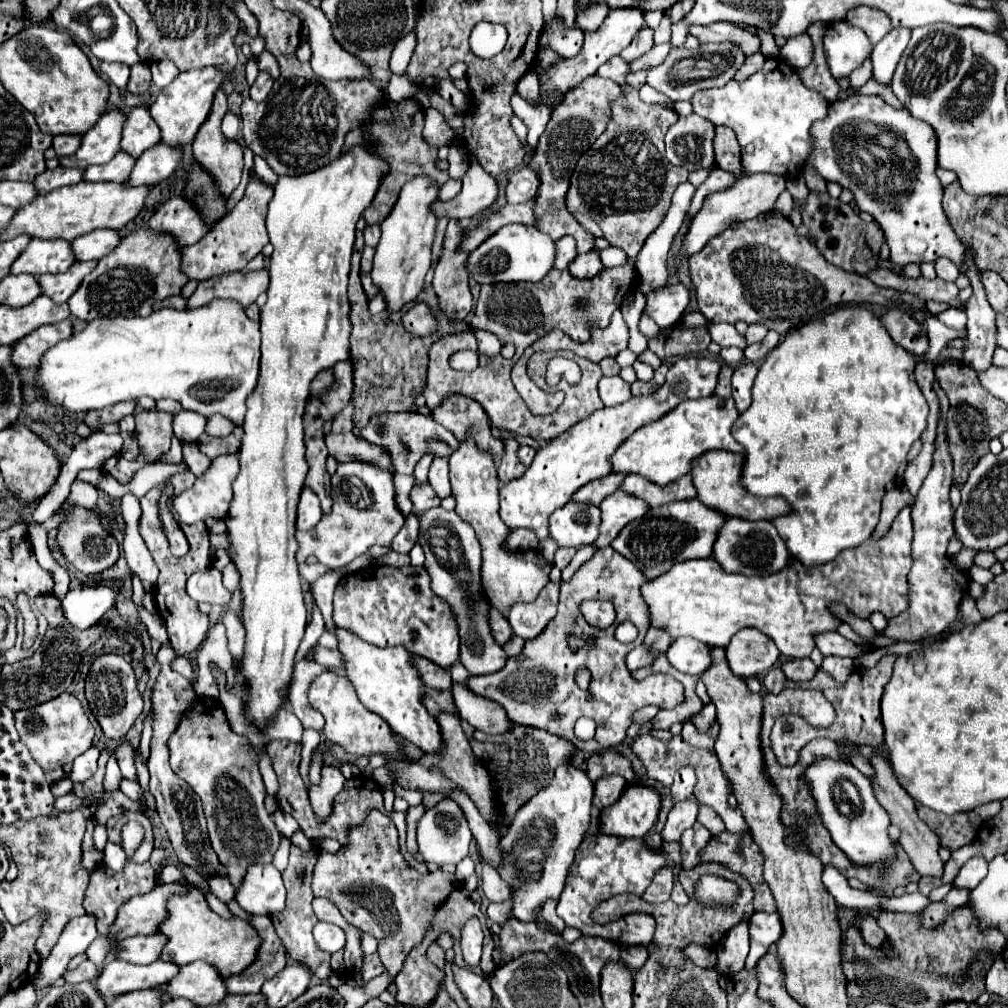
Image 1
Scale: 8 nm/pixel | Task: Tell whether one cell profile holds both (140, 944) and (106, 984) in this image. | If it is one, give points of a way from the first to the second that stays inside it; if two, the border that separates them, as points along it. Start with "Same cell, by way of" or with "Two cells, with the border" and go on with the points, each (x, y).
Two cells, with the border (118, 958), (135, 965), (148, 965), (160, 958)

